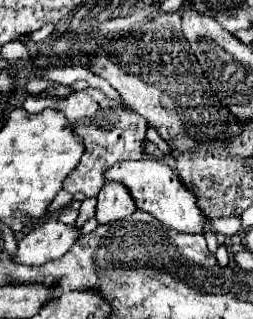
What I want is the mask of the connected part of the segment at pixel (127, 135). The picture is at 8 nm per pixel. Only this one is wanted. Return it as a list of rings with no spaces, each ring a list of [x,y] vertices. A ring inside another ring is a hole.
[[[86,88],[74,92],[66,98],[52,96],[30,96],[24,102],[24,110],[30,114],[38,114],[46,108],[64,112],[68,122],[74,126],[74,132],[80,136],[84,144],[84,154],[78,168],[70,174],[70,186],[64,186],[68,192],[84,192],[86,196],[96,196],[104,184],[104,172],[120,162],[120,160],[140,160],[142,158],[142,142],[146,134],[146,120],[138,114],[128,114],[124,108],[104,96],[98,88]]]

